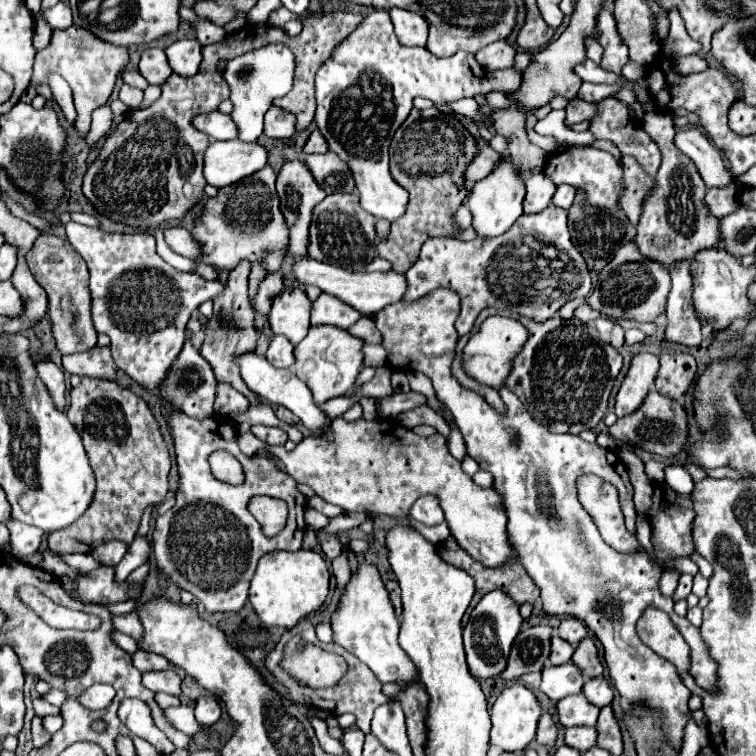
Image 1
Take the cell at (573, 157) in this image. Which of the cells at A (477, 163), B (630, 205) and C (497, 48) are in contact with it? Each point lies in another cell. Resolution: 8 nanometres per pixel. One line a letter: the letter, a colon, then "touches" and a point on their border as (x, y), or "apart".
A: apart
B: touches (622, 182)
C: apart

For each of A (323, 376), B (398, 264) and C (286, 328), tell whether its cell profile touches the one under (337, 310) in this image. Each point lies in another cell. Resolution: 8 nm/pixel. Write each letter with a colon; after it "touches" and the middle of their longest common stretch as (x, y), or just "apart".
A: touches (329, 325)
B: apart
C: touches (310, 314)

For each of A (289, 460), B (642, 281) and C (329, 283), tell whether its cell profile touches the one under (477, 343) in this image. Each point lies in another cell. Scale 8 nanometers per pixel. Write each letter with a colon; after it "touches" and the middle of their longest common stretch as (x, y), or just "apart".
A: touches (506, 520)
B: apart
C: touches (387, 306)

